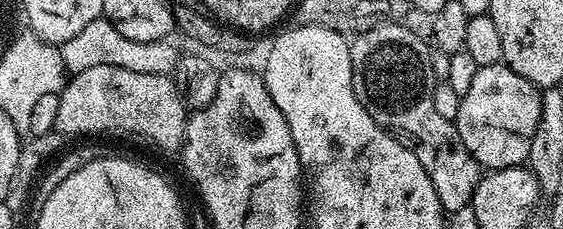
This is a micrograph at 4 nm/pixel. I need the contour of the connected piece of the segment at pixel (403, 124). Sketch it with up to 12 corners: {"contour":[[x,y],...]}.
{"contour":[[397,22],[352,39],[355,96],[431,176],[442,211],[483,167],[432,100],[430,43]]}

